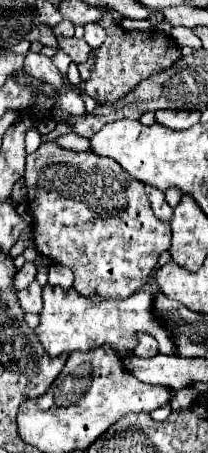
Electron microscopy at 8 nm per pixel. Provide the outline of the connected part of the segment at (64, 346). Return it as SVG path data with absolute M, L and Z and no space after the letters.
M46 285L44 287L44 307L40 311L40 323L34 329L38 341L50 357L58 357L62 353L72 351L90 351L100 345L112 345L118 351L132 351L136 347L136 333L148 333L158 341L160 353L174 353L174 343L170 333L162 327L162 323L152 313L154 291L140 289L132 297L122 301L98 301L78 295L74 289L64 291L60 287Z

